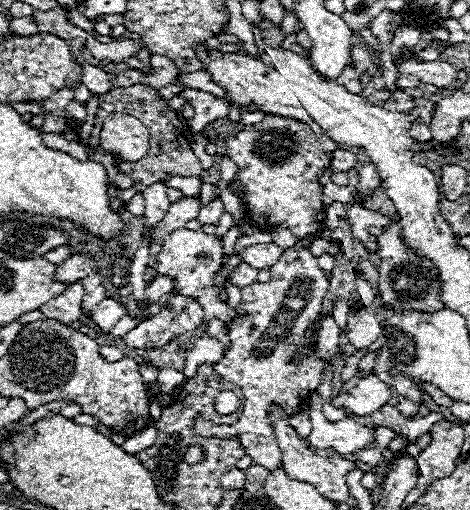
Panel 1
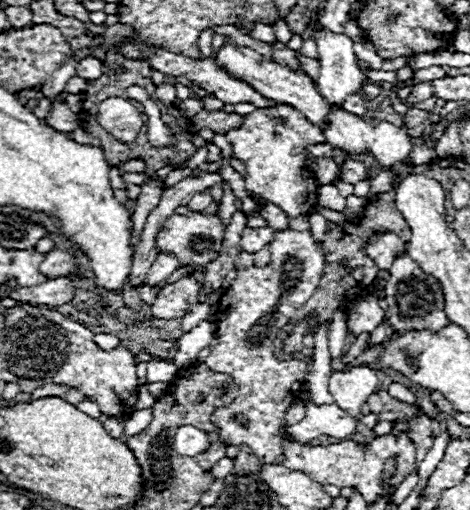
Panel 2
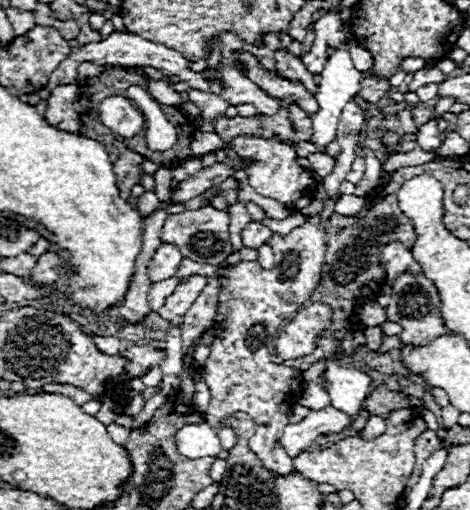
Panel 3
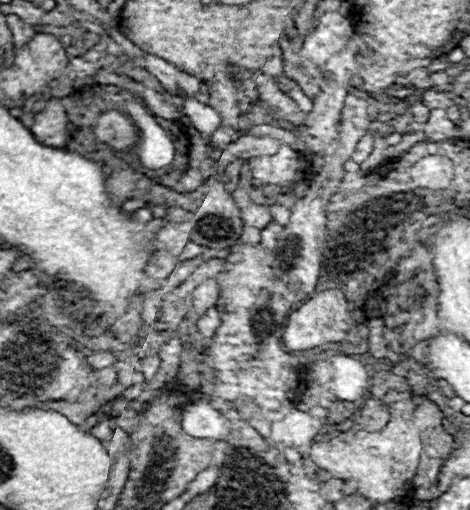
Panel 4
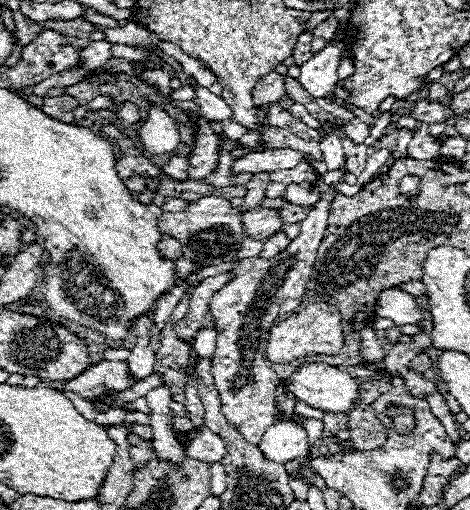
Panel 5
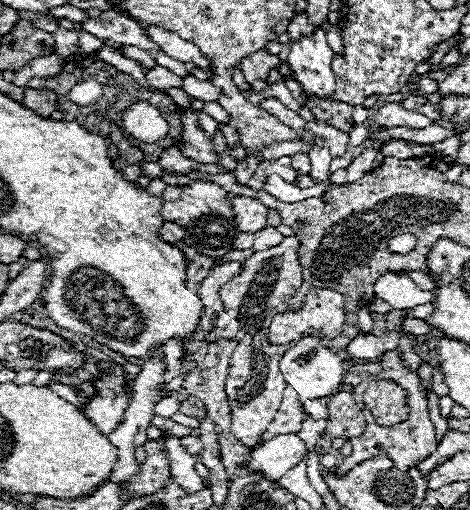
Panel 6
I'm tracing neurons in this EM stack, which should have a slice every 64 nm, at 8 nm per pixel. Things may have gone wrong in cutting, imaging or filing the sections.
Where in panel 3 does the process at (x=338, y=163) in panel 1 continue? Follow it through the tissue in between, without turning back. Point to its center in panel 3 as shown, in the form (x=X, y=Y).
(x=358, y=170)

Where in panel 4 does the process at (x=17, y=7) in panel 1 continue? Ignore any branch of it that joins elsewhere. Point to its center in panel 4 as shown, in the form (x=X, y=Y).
(x=29, y=13)

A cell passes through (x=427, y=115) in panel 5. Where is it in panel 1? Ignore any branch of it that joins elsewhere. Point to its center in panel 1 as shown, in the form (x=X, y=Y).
(x=399, y=102)

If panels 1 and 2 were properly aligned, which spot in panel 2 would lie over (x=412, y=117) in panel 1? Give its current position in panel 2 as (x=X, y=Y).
(x=419, y=130)

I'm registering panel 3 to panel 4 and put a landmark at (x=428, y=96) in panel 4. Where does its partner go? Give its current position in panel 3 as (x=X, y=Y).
(x=418, y=112)

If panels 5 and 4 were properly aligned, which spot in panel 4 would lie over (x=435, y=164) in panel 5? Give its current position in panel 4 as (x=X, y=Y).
(x=459, y=148)

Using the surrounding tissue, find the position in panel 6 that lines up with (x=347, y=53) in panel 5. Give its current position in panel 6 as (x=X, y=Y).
(x=340, y=32)

